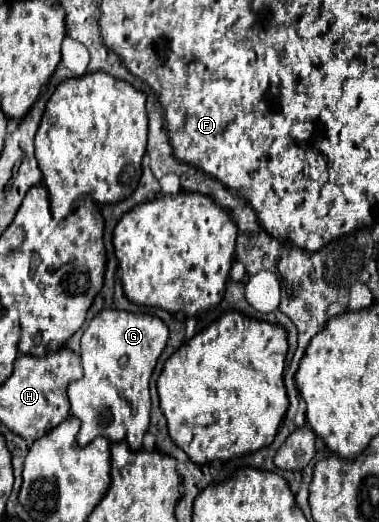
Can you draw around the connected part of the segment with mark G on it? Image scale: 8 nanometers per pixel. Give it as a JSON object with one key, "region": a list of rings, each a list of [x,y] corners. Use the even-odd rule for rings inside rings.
{"region":[[[101,310],[85,328],[81,336],[81,362],[83,362],[83,378],[69,384],[69,402],[75,418],[81,420],[81,430],[77,434],[77,442],[87,446],[93,438],[105,436],[111,442],[127,442],[133,452],[141,450],[143,436],[149,428],[149,378],[153,368],[167,344],[169,330],[161,322],[161,318],[151,314],[131,314],[125,310]]]}

